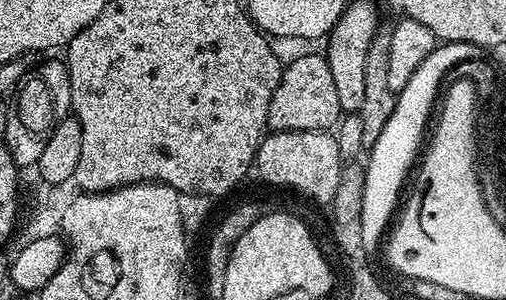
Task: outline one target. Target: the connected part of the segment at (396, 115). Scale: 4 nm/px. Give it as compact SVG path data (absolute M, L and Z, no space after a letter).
M471 42L438 44L433 53L429 53L429 56L425 57L424 61L421 61L420 68L413 73L412 77L409 77L409 82L404 89L396 94L393 114L385 123L381 135L369 149L367 155L369 159L363 177L361 204L359 204L357 209L361 213L361 241L364 252L372 253L371 251L375 250L378 245L380 248L384 235L390 228L392 219L399 207L399 204L397 205L399 193L410 169L412 172L414 168L418 153L425 139L427 131L425 127L430 115L432 118L434 114L448 71L465 60L487 59L488 55L488 48Z

